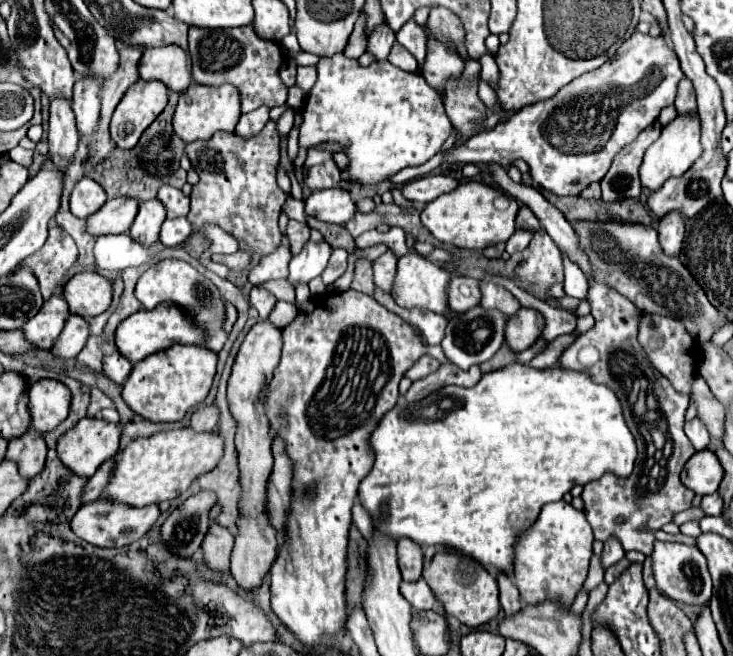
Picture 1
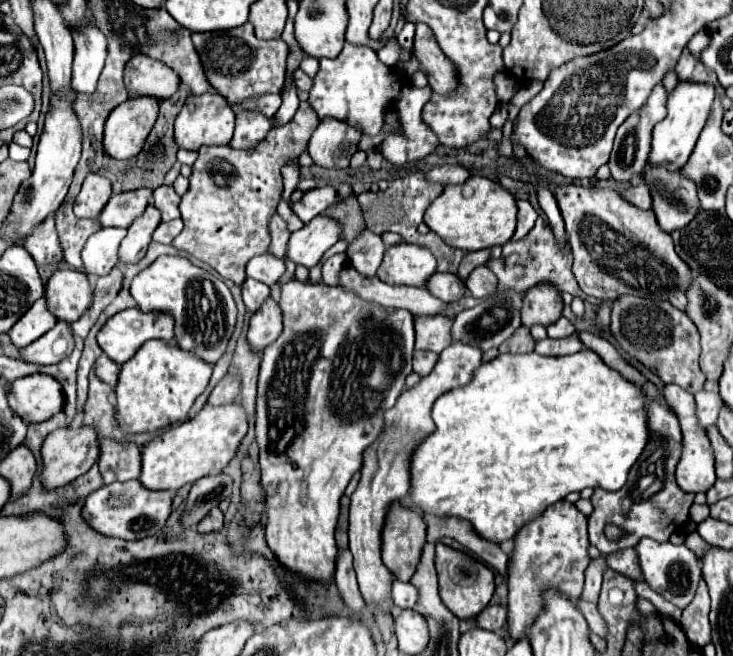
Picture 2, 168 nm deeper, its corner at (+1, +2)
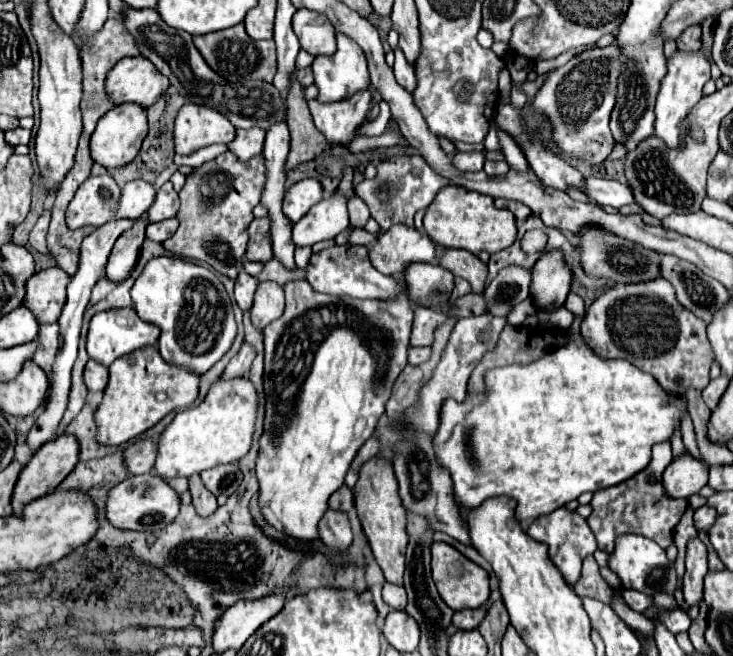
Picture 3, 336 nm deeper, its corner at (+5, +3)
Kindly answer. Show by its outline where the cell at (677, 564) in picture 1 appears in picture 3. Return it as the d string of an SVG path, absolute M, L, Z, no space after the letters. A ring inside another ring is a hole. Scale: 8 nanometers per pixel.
M623 534L615 542L615 550L611 552L607 566L611 572L615 572L619 576L623 588L633 588L633 590L645 592L649 596L653 596L655 592L673 594L677 588L677 574L675 574L673 564L665 556L665 550L659 544L655 544L653 540L643 538L639 534Z

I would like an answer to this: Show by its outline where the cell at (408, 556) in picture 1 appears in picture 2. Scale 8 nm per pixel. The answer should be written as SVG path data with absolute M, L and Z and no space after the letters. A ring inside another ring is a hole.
M393 503L383 527L383 563L393 571L399 581L409 581L419 565L419 557L425 545L427 523L425 519Z

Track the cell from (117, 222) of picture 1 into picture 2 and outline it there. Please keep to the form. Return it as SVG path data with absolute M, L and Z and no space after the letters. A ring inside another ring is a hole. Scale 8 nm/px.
M137 189L113 195L99 215L101 227L129 227L131 221L147 207L151 193L151 189Z

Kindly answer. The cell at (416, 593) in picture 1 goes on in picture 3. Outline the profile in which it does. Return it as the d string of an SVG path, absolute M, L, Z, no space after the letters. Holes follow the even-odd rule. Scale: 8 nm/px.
M387 582L387 584L383 586L383 600L385 600L391 608L395 608L395 610L405 610L405 606L407 606L405 588Z

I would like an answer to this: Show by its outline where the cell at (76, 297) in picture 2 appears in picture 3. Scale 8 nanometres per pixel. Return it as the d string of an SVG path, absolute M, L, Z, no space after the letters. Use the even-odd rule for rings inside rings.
M55 266L47 270L39 270L27 280L23 306L33 312L39 324L57 322L61 308L67 300L65 288L69 280L71 280L69 274Z

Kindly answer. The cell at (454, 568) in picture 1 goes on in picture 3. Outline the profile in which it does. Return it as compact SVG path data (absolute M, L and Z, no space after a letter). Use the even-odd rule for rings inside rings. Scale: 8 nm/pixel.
M435 542L431 546L431 570L433 570L433 580L435 586L443 598L443 602L453 608L453 610L465 610L465 608L479 608L481 604L487 602L489 598L489 574L477 566L475 562L471 562L469 558L465 558L461 552L457 552L453 546L445 544L445 542Z

